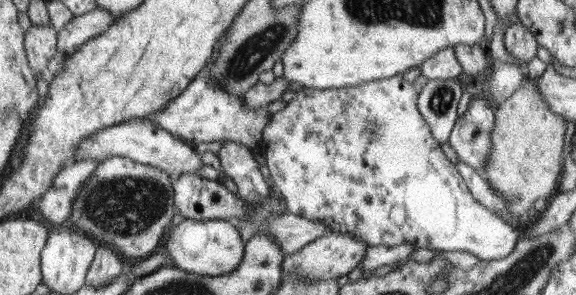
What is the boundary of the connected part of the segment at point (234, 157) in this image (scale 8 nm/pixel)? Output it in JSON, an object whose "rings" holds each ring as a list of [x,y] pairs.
{"rings":[[[232,140],[220,143],[221,148],[216,155],[228,178],[238,186],[239,198],[247,204],[261,204],[270,190],[254,158],[253,149]]]}

